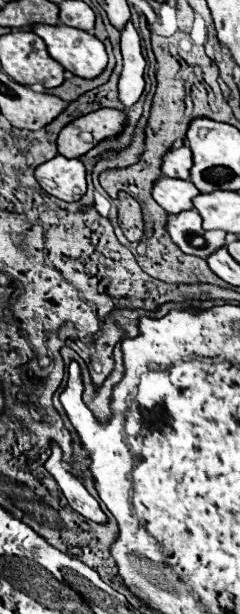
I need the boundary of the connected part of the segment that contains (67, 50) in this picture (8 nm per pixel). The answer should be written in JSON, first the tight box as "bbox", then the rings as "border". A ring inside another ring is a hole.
{"bbox":[34,25,108,79],"border":[[[36,25],[34,33],[46,43],[50,57],[54,61],[58,61],[66,71],[70,71],[82,79],[96,79],[106,69],[106,63],[108,63],[106,49],[104,49],[102,41],[98,41],[94,35],[84,33],[80,29],[68,29],[66,25],[56,25],[56,27]]]}

